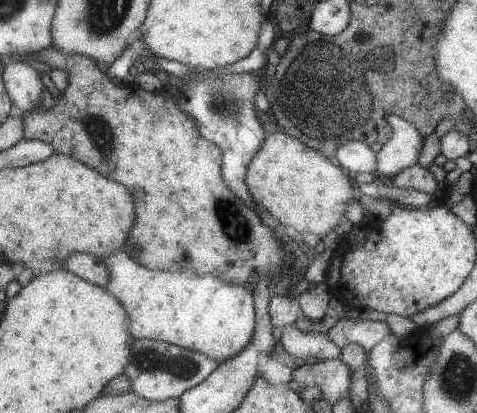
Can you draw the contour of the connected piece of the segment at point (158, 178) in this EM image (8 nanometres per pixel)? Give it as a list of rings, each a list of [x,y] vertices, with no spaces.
[[[53,46],[36,51],[32,59],[66,71],[68,80],[51,109],[39,105],[30,112],[19,113],[23,122],[23,138],[45,142],[55,154],[69,156],[95,169],[99,175],[125,185],[133,193],[135,225],[128,231],[123,251],[135,263],[148,270],[177,271],[171,269],[171,263],[175,263],[181,269],[193,269],[193,273],[197,271],[201,276],[209,274],[235,286],[255,284],[264,274],[272,278],[274,273],[279,273],[283,259],[279,241],[251,208],[245,203],[239,207],[239,199],[223,185],[219,173],[221,150],[214,143],[199,139],[191,117],[177,107],[174,99],[159,90],[148,92],[135,83],[112,82],[90,57],[67,55]]]

